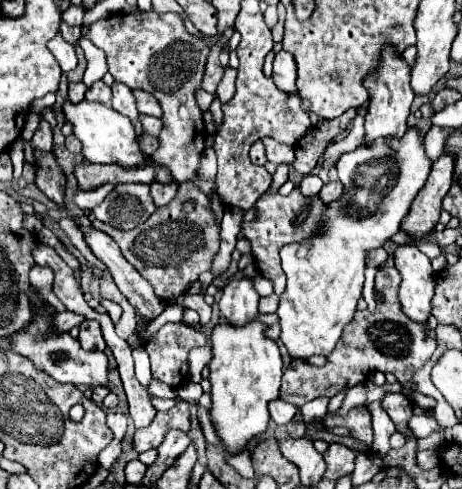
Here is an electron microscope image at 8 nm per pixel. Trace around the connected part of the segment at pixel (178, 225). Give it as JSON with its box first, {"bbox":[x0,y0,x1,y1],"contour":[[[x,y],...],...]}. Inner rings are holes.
{"bbox":[93,182,221,300],"contour":[[[193,182],[179,184],[179,192],[175,200],[157,208],[147,222],[143,222],[133,230],[119,230],[99,220],[93,220],[93,226],[109,234],[121,246],[121,252],[127,258],[127,262],[135,266],[135,270],[155,288],[155,294],[163,300],[181,296],[187,290],[189,282],[197,280],[201,272],[211,270],[213,258],[219,252],[219,244],[221,244],[221,236],[219,236],[221,228],[215,224],[211,200]],[[187,200],[197,202],[193,214],[181,212],[181,204]]]}

